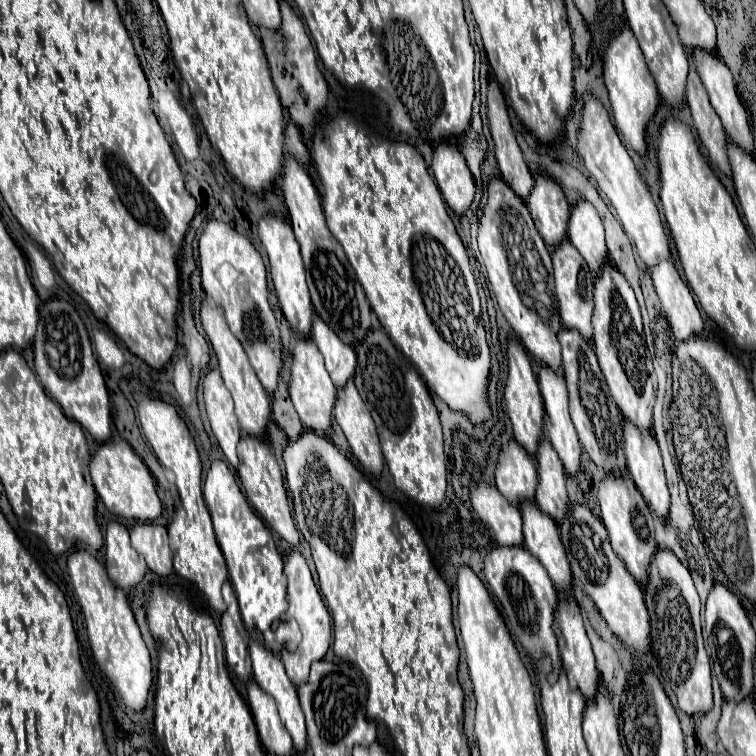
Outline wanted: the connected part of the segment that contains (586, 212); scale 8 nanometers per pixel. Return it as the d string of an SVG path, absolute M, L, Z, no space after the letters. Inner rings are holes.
M580 199L576 207L572 207L568 239L584 257L588 269L598 273L608 257L606 243L604 243L604 227L596 209L584 199Z

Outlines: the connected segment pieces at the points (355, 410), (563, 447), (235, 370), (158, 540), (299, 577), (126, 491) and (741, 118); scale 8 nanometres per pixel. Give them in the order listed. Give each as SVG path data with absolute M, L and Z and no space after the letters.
M348 381L348 385L338 393L334 417L336 423L342 427L352 449L352 455L358 459L362 469L374 477L380 477L384 457L378 433L362 397L354 387L354 381Z
M542 367L538 373L538 383L544 399L544 409L546 409L548 439L556 449L564 465L564 471L568 475L576 475L580 467L582 447L568 415L568 393L566 393L564 377L554 373L548 367Z
M204 305L202 307L202 327L216 351L216 357L218 357L218 367L220 367L220 373L222 373L222 379L224 379L224 385L228 387L228 391L232 393L232 399L234 399L234 407L236 407L236 417L238 417L238 423L242 427L244 433L252 435L252 437L260 437L264 431L266 431L266 425L270 421L270 397L268 393L264 391L264 387L260 385L240 341L236 341L236 337L232 337L230 329L228 329L228 323L224 321L224 313Z
M138 523L130 529L130 541L156 575L166 577L172 573L172 551L168 547L166 527Z
M292 551L288 555L288 559L284 563L284 573L288 579L288 585L286 585L288 615L296 619L296 623L302 631L302 641L294 653L288 653L288 657L284 659L284 667L286 667L290 681L298 687L304 681L308 681L308 669L310 669L312 661L320 661L326 655L326 651L332 643L332 619L330 619L330 613L322 601L322 595L320 595L320 591L312 579L312 573L306 565L306 559L298 551Z
M124 439L108 441L98 447L90 461L90 475L98 497L104 501L106 509L124 519L152 521L162 513L162 503L156 495L156 481L150 475L144 461L132 451Z
M692 51L690 53L690 61L694 63L698 75L700 75L700 81L704 83L708 95L710 95L710 103L712 107L716 109L716 113L720 115L720 121L722 121L722 127L728 135L728 139L736 145L740 145L740 149L744 149L746 153L752 153L754 151L754 139L752 139L752 133L750 133L750 125L748 125L748 113L744 109L744 105L740 103L738 99L738 93L736 93L736 83L734 83L734 77L732 73L728 71L728 67L716 57L716 55L710 55L706 51Z

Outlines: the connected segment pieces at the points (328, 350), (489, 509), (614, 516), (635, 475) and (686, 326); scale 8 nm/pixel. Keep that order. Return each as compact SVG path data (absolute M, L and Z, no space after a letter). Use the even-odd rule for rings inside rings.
M314 315L314 325L312 325L312 341L318 345L320 353L324 355L326 369L338 389L346 385L346 381L354 375L356 367L356 353L350 345L344 345L320 317Z
M472 485L470 501L476 515L492 529L498 545L522 545L522 521L520 511L508 505L494 485Z
M608 475L602 483L600 483L600 491L598 491L598 501L600 501L600 519L608 531L610 537L610 545L614 549L614 553L624 561L626 569L630 571L630 575L638 581L638 583L646 583L648 579L648 565L656 553L656 541L642 541L632 525L632 511L634 511L634 503L632 497L626 489L626 483L622 477L616 475Z
M624 423L624 451L628 471L642 493L644 501L658 517L668 517L670 495L666 487L662 457L656 439L648 431L634 429L632 423Z
M660 261L656 267L650 269L650 275L674 337L686 341L694 335L700 335L704 327L702 315L694 303L688 285L680 279L674 263Z

